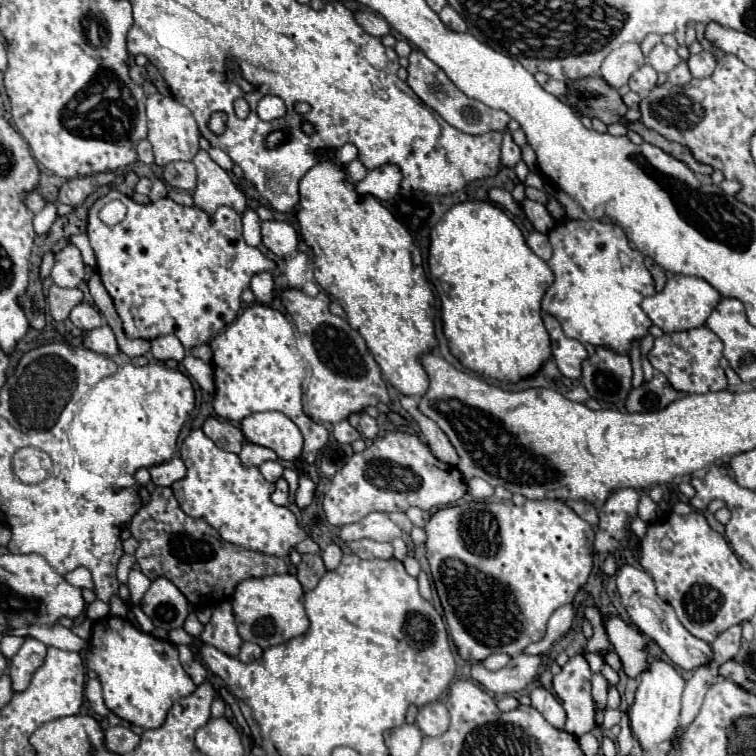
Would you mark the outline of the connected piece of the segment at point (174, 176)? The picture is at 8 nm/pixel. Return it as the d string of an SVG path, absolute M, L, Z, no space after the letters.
M172 162L164 168L164 182L172 188L194 190L196 188L196 168L192 162Z

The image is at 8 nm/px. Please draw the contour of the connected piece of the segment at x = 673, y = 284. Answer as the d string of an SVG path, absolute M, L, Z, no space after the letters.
M676 274L672 280L668 280L666 288L650 298L644 298L642 310L648 314L648 318L662 328L664 332L682 332L690 328L700 328L706 324L706 318L716 308L716 304L722 300L722 296L702 278L696 276L680 276Z

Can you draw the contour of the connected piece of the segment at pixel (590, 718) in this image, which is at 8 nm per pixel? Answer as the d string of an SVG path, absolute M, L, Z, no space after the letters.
M582 654L568 660L558 676L554 676L554 692L562 698L568 714L564 730L582 736L594 728L594 700L590 694L592 670Z

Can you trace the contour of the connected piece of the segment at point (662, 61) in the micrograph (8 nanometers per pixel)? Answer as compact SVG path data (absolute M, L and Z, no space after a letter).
M662 42L656 44L648 56L648 64L656 70L656 72L670 72L672 68L676 68L680 64L680 56L676 54L674 48L664 46Z

